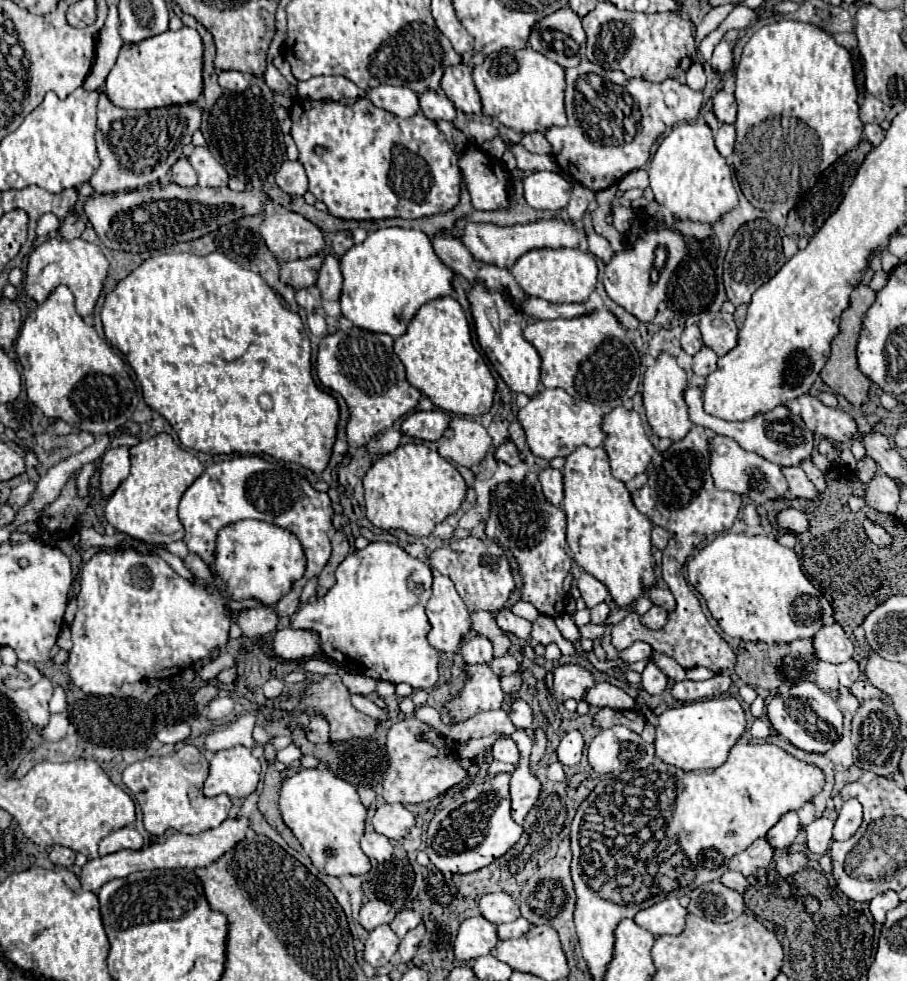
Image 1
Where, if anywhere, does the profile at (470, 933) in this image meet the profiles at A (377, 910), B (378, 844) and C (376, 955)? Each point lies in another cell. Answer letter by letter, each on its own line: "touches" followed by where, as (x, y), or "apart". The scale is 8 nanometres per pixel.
A: apart
B: apart
C: apart

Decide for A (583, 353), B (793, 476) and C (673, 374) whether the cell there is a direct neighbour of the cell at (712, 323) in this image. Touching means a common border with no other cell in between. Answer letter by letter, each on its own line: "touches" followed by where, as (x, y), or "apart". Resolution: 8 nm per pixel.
A: apart
B: apart
C: apart

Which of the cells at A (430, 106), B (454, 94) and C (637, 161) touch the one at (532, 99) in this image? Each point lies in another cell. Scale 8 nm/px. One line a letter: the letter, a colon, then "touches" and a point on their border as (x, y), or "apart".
A: apart
B: touches (476, 90)
C: touches (564, 106)

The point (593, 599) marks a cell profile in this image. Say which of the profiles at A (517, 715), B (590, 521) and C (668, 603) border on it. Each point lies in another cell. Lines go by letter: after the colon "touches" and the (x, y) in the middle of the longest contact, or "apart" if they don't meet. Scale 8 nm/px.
A: apart
B: touches (598, 581)
C: apart

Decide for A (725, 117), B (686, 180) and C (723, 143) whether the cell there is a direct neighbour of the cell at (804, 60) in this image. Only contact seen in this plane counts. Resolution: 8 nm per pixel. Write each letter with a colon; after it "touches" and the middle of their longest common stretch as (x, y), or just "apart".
A: touches (737, 107)
B: touches (731, 168)
C: touches (735, 140)

